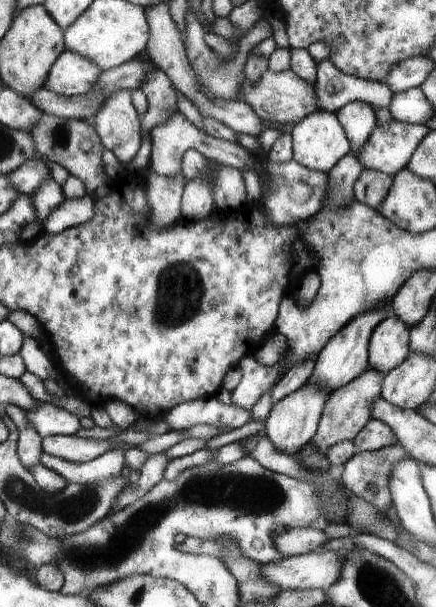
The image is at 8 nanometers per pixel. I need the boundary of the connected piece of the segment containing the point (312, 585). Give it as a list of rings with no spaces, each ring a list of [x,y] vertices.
[[[319,549],[279,559],[275,563],[259,564],[259,577],[261,581],[269,581],[285,590],[327,591],[327,587],[341,577],[341,552]]]

